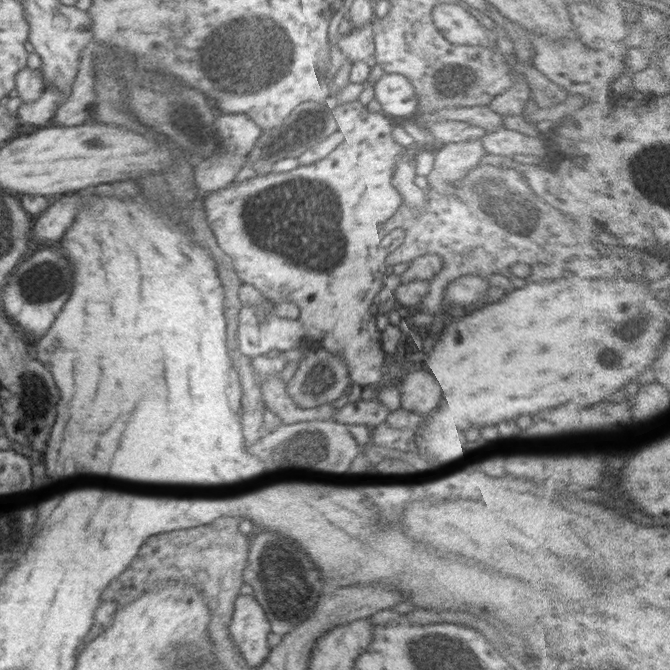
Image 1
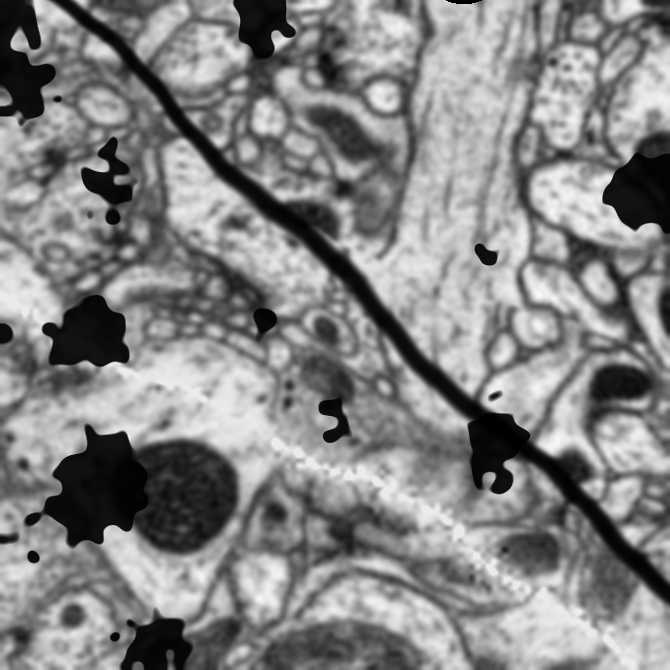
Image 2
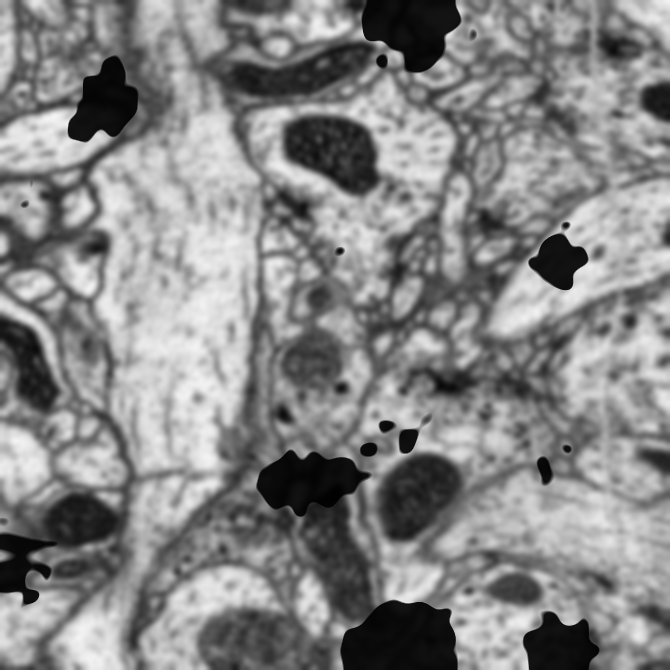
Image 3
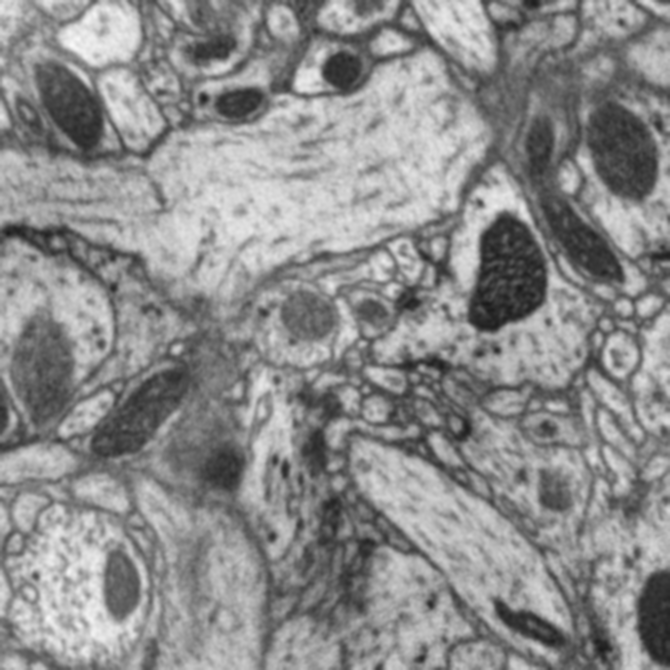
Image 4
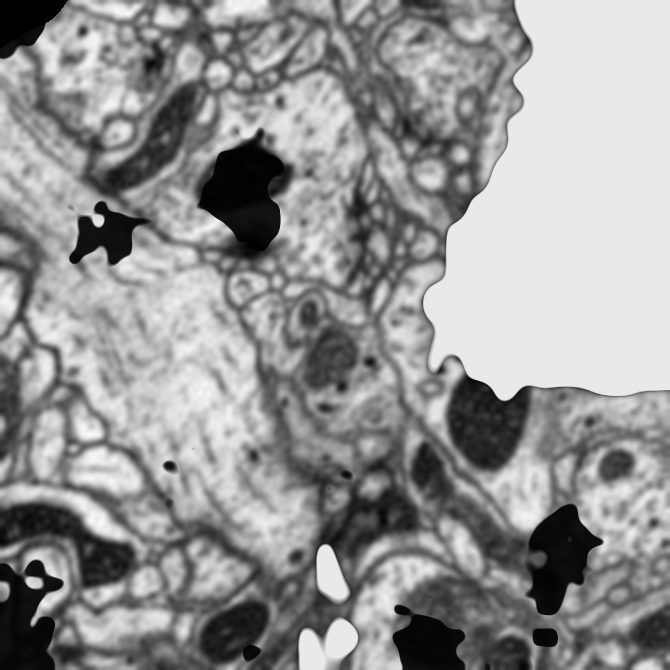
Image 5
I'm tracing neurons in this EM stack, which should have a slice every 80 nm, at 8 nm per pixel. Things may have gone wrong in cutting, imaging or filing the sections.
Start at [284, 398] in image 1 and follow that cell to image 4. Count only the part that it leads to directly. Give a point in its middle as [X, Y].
[348, 334]

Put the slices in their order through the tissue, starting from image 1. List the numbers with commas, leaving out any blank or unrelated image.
1, 4, 3, 5, 2

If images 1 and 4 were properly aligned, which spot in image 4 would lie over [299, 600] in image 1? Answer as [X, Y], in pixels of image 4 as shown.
[122, 444]

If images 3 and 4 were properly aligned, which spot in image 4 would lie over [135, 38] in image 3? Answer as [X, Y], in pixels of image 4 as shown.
[554, 45]

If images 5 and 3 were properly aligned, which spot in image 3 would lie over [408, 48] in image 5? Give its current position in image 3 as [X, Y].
[526, 152]

